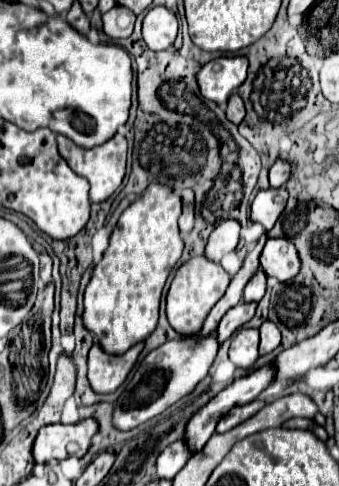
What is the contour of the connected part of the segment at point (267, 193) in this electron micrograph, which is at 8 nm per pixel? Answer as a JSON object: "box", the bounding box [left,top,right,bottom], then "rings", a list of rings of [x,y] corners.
{"box":[251,187,287,231],"rings":[[[285,187],[259,191],[253,199],[253,205],[251,205],[251,219],[261,223],[265,227],[265,231],[269,231],[275,225],[275,221],[279,219],[285,205],[287,205]]]}

